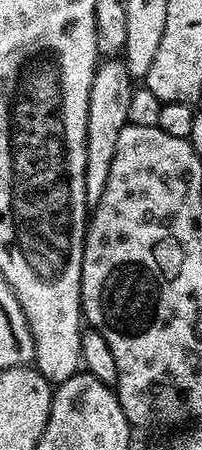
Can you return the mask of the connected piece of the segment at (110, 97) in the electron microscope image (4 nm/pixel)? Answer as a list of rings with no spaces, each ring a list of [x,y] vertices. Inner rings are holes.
[[[102,62],[94,71],[90,101],[88,102],[88,126],[86,127],[86,169],[84,170],[84,190],[86,199],[97,202],[104,194],[104,182],[108,182],[108,170],[112,170],[112,158],[116,155],[116,142],[120,130],[128,123],[128,102],[132,91],[132,81],[126,73],[125,63]]]

